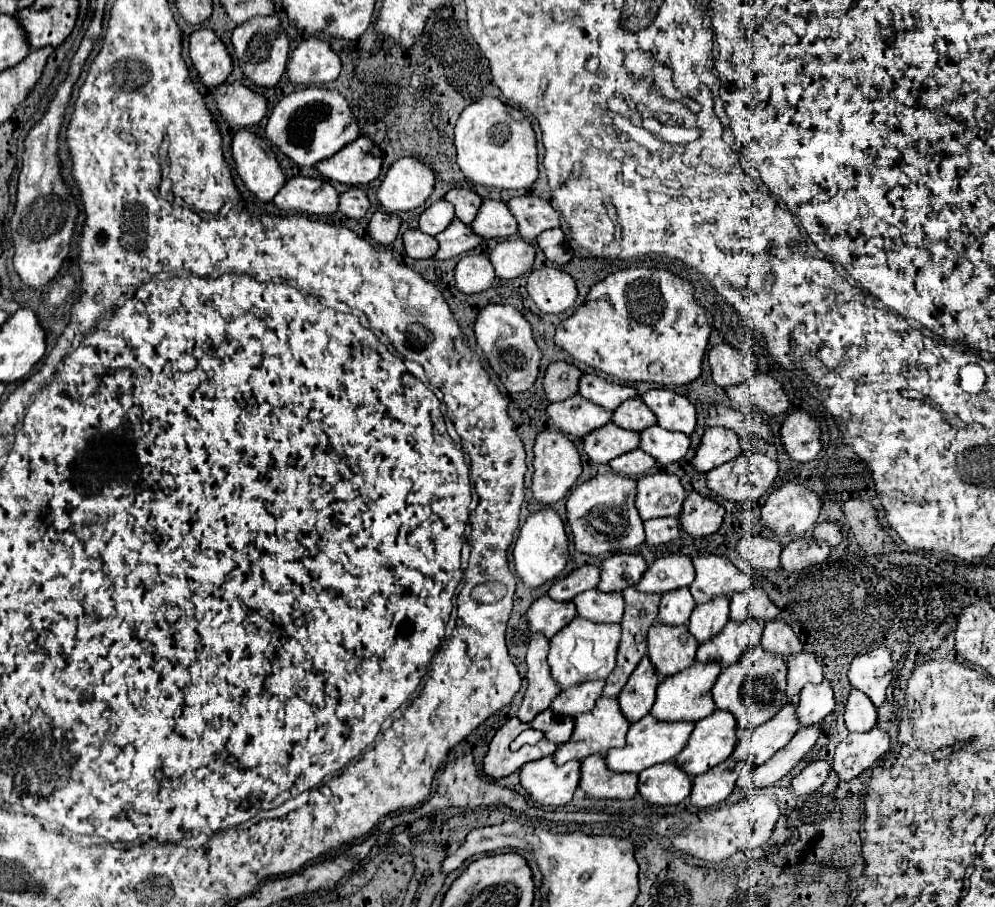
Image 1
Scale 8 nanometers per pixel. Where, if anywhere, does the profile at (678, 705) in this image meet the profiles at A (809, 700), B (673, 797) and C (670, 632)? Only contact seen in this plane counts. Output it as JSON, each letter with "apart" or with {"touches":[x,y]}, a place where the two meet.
{"A":"apart","B":"apart","C":{"touches":[679,671]}}

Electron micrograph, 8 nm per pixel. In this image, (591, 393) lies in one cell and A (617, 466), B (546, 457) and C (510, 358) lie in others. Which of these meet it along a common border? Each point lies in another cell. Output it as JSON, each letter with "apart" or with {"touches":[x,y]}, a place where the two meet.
{"A":"apart","B":"apart","C":"apart"}

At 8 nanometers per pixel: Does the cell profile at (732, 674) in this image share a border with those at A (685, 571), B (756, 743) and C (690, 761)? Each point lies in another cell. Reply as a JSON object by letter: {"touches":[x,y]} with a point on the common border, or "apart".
{"A":"apart","B":{"touches":[766,720]},"C":{"touches":[733,716]}}

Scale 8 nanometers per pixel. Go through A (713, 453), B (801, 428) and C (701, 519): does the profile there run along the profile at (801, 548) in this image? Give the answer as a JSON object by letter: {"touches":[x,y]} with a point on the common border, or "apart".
{"A":"apart","B":"apart","C":"apart"}

